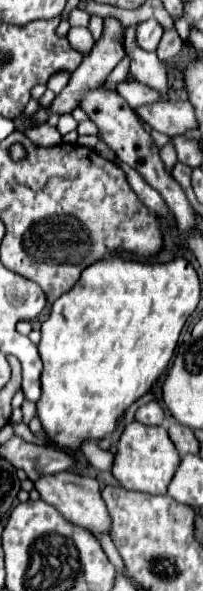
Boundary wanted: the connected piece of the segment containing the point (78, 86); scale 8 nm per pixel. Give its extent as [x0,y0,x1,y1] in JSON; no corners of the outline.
[31,18,125,122]

